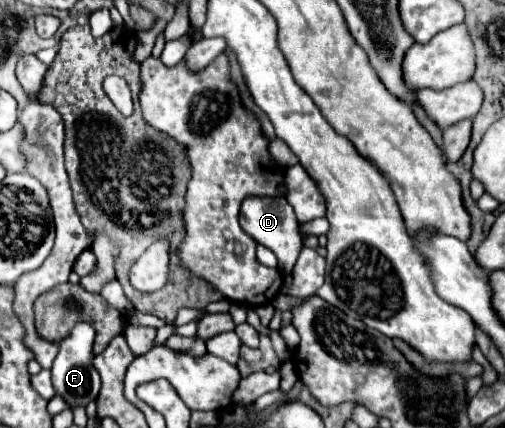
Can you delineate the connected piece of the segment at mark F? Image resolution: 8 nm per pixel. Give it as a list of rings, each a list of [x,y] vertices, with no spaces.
[[[80,322],[78,326],[74,326],[70,336],[60,342],[60,350],[52,366],[52,386],[56,390],[56,396],[64,398],[70,408],[88,406],[98,396],[100,390],[100,376],[92,366],[92,340],[94,328],[86,322]]]

